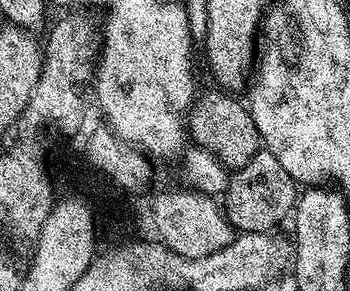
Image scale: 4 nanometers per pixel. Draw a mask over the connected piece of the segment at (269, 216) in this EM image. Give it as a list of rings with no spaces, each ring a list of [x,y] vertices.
[[[260,151],[248,165],[230,174],[225,212],[239,233],[271,233],[286,217],[288,220],[294,214],[300,192],[300,186],[273,154]]]

